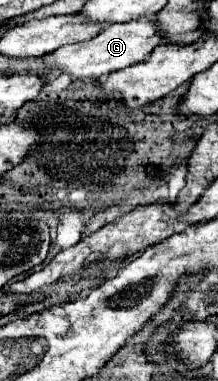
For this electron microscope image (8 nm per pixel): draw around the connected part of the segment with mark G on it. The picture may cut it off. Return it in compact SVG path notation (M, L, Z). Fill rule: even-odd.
M138 18L122 24L106 26L98 36L78 44L66 44L52 54L44 56L44 64L48 70L70 72L76 80L96 80L100 76L108 76L114 70L128 68L132 64L144 62L150 52L160 44L158 28L154 28L154 18Z

